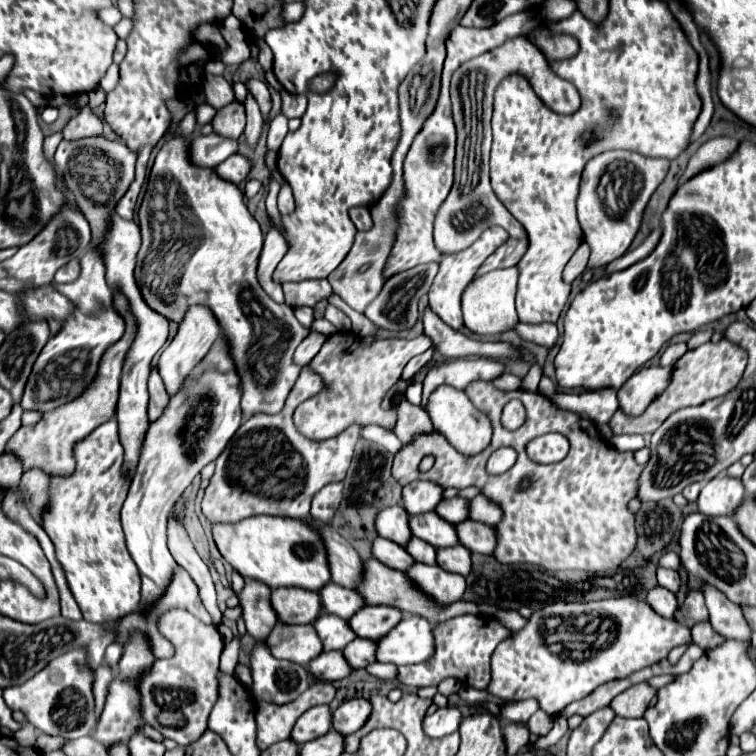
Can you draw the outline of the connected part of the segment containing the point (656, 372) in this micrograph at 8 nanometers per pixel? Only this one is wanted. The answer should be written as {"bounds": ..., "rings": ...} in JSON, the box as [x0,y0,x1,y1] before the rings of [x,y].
{"bounds":[618,366,672,414],"rings":[[[644,366],[640,372],[634,372],[628,382],[618,390],[620,408],[628,414],[642,414],[646,406],[668,388],[672,380],[672,366]]]}

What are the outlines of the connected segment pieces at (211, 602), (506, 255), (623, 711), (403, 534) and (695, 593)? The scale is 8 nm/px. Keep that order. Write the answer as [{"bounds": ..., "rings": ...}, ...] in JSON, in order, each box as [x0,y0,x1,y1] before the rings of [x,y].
[{"bounds":[168,518,222,626],"rings":[[[174,518],[168,520],[168,548],[174,560],[178,562],[178,566],[182,566],[192,576],[192,580],[196,580],[202,604],[212,616],[213,623],[216,626],[221,624],[222,613],[217,606],[216,590],[210,576],[210,568],[202,562],[202,558],[194,550],[184,526],[180,526],[180,522]]]},{"bounds":[476,240,528,276],"rings":[[[506,240],[502,246],[496,248],[496,252],[492,256],[488,256],[484,260],[484,264],[478,268],[476,276],[484,274],[484,272],[490,272],[490,270],[496,270],[496,268],[509,268],[516,266],[520,262],[520,258],[524,256],[526,252],[526,246],[528,242],[526,240]]]},{"bounds":[612,682,654,718],"rings":[[[642,682],[642,684],[636,684],[632,688],[628,688],[626,692],[618,694],[614,700],[612,700],[612,708],[616,712],[616,716],[622,716],[622,718],[642,718],[650,700],[654,698],[654,690]]]},{"bounds":[376,506,412,544],"rings":[[[402,506],[382,510],[376,518],[376,530],[382,538],[394,540],[398,544],[406,544],[406,540],[412,538],[412,532],[408,532],[408,512],[404,512]]]},{"bounds":[674,590,708,628],"rings":[[[690,590],[686,594],[686,600],[684,600],[684,610],[682,612],[676,612],[674,616],[678,622],[686,624],[688,628],[694,626],[696,622],[702,622],[702,620],[708,620],[708,610],[704,606],[704,596],[700,590]]]}]

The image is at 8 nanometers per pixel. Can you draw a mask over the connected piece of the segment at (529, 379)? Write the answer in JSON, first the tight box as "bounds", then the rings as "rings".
{"bounds":[522,364,542,392],"rings":[[[534,364],[534,366],[530,368],[530,372],[522,378],[522,390],[536,392],[540,378],[542,378],[542,366],[540,366],[540,364]]]}

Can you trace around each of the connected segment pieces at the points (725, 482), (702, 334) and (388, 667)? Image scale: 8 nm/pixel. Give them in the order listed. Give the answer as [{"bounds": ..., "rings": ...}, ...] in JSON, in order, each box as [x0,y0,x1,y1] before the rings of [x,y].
[{"bounds":[698,476,744,516],"rings":[[[716,476],[712,478],[698,496],[698,510],[708,516],[728,514],[732,516],[744,500],[744,486],[740,478]]]},{"bounds":[688,328,712,350],"rings":[[[708,328],[708,330],[700,330],[700,332],[694,332],[694,336],[688,340],[688,348],[690,348],[690,350],[698,348],[700,344],[708,342],[710,336],[712,336],[712,328]]]},{"bounds":[366,662,396,680],"rings":[[[374,662],[366,668],[370,674],[382,678],[382,680],[396,680],[396,666],[394,664],[382,664],[382,662]]]}]

